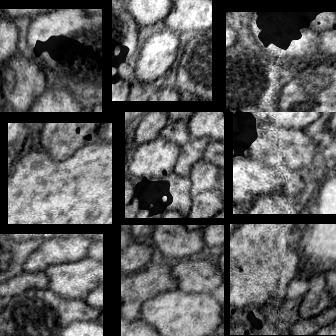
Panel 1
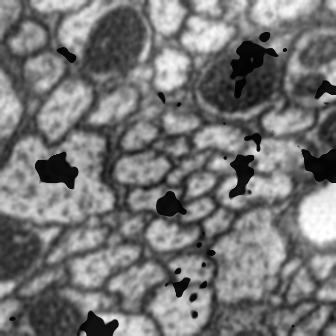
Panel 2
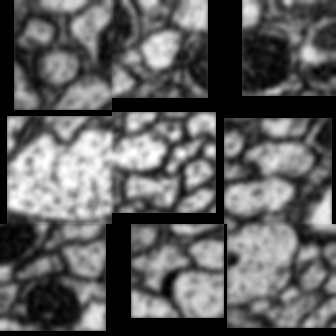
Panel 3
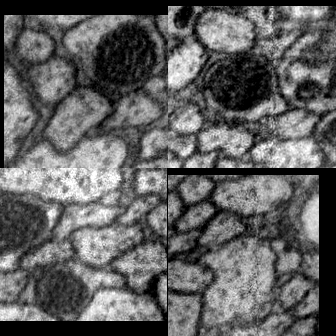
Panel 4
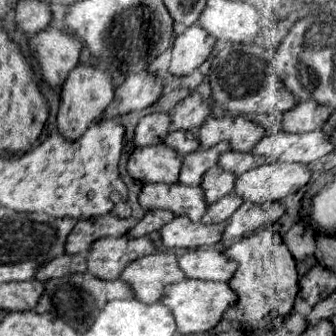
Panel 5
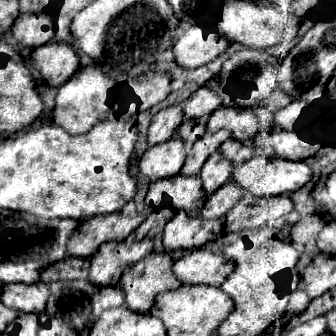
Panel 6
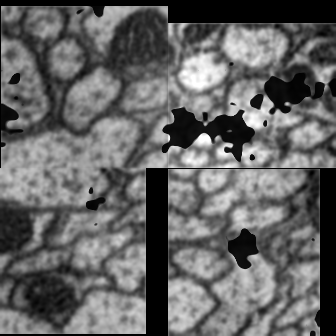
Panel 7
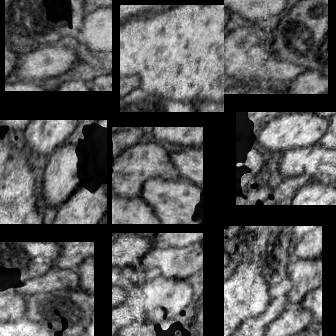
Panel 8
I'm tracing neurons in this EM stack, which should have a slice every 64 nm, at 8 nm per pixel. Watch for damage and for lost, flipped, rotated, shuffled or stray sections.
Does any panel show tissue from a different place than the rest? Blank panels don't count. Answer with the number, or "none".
none

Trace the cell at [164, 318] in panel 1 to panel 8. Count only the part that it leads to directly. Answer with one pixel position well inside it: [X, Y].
[185, 206]

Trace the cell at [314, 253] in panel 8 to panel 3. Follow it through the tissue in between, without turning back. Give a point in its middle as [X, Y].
[335, 254]

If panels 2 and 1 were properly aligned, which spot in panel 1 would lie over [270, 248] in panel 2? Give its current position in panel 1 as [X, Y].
[285, 260]

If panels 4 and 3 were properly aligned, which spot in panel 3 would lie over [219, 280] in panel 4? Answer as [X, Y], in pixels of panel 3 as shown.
[238, 264]

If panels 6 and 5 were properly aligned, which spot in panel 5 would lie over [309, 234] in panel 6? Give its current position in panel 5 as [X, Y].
[304, 240]

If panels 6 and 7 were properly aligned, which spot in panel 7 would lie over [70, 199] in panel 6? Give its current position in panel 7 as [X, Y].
[45, 192]

